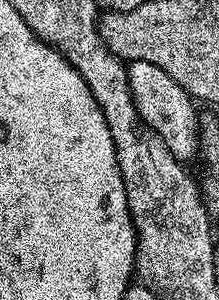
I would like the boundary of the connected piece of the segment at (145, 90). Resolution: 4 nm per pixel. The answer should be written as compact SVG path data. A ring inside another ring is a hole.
M130 61L127 64L127 77L143 121L157 130L161 138L165 138L165 146L169 146L173 155L184 162L190 162L194 156L198 157L201 152L201 119L192 96L177 82L173 82L173 78L169 78L161 66L153 66L153 62Z

